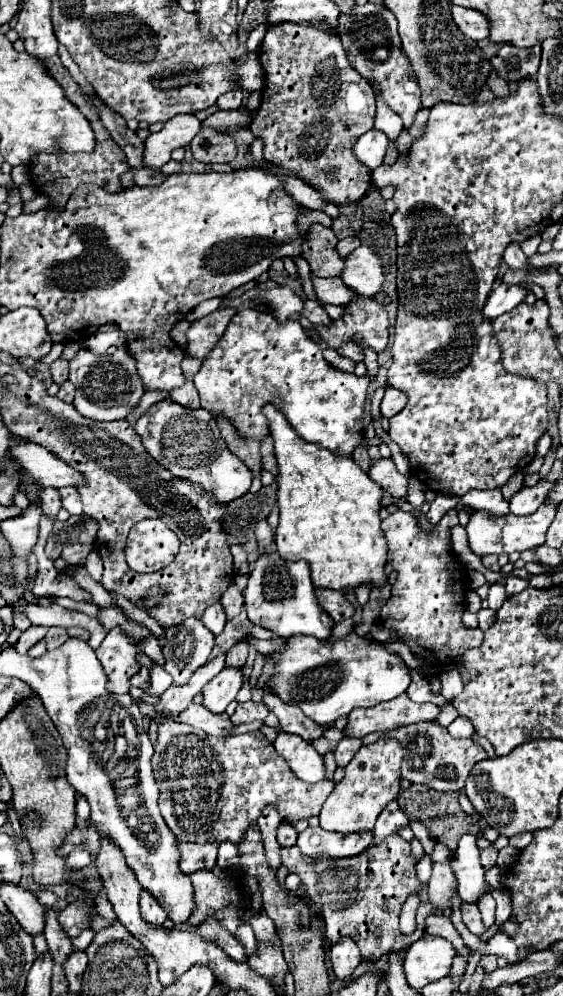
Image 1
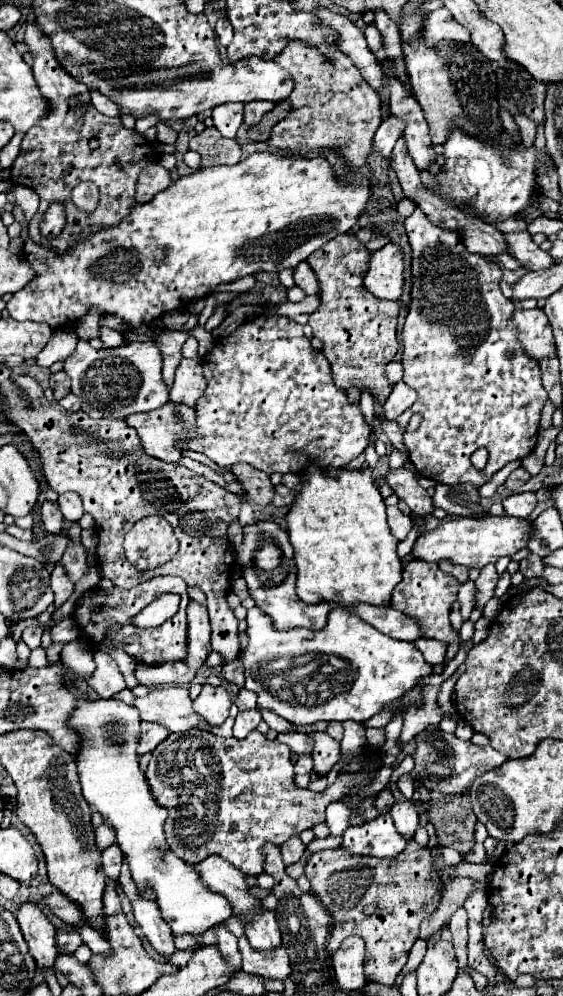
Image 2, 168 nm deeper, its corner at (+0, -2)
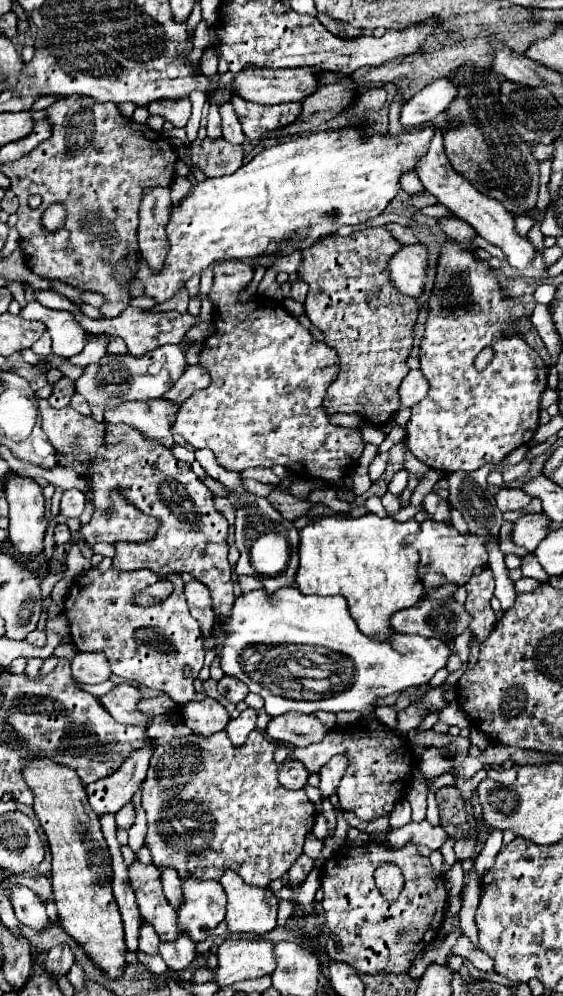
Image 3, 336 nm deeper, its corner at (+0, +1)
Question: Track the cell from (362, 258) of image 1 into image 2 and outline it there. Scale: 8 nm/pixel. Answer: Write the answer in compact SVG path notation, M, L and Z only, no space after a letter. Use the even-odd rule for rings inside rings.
M386 244L382 250L372 254L364 284L376 298L382 300L398 300L402 296L404 256L400 246Z

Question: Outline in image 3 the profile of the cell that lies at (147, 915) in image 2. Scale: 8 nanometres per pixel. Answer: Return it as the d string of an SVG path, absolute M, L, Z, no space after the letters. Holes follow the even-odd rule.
M178 937L176 941L162 941L158 947L160 957L166 961L166 965L174 971L186 969L192 959L196 957L196 947L188 937Z

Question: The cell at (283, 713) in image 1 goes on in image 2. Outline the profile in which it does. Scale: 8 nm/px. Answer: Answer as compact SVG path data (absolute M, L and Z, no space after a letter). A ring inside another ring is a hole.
M312 732L310 736L316 740L314 752L312 752L314 772L318 776L328 776L328 772L340 760L340 744L336 740L332 740L326 732Z

